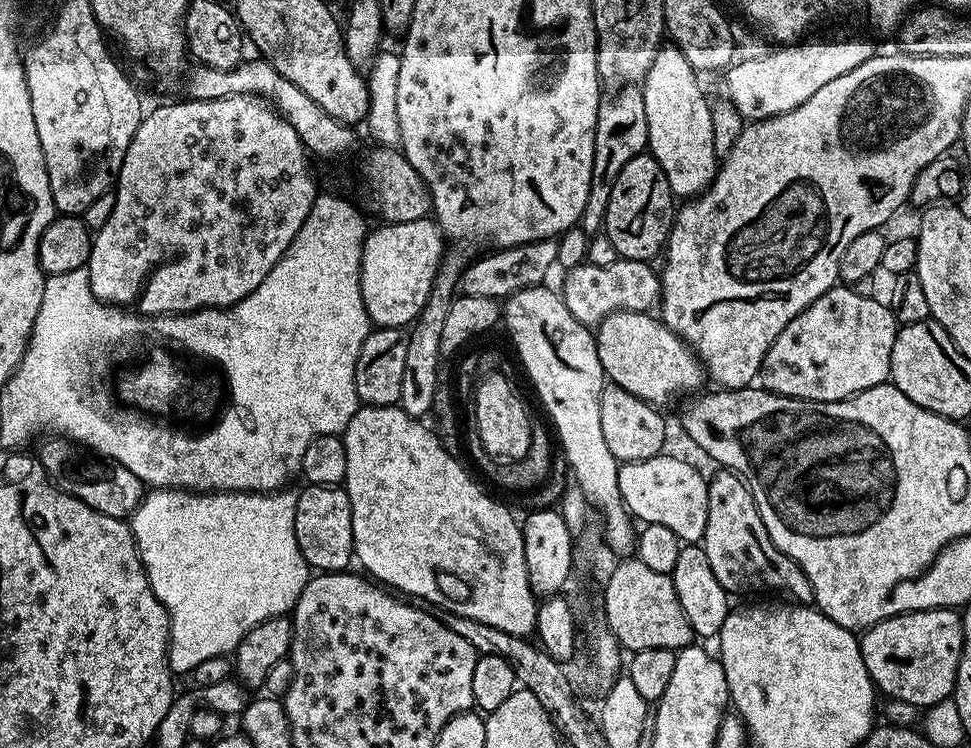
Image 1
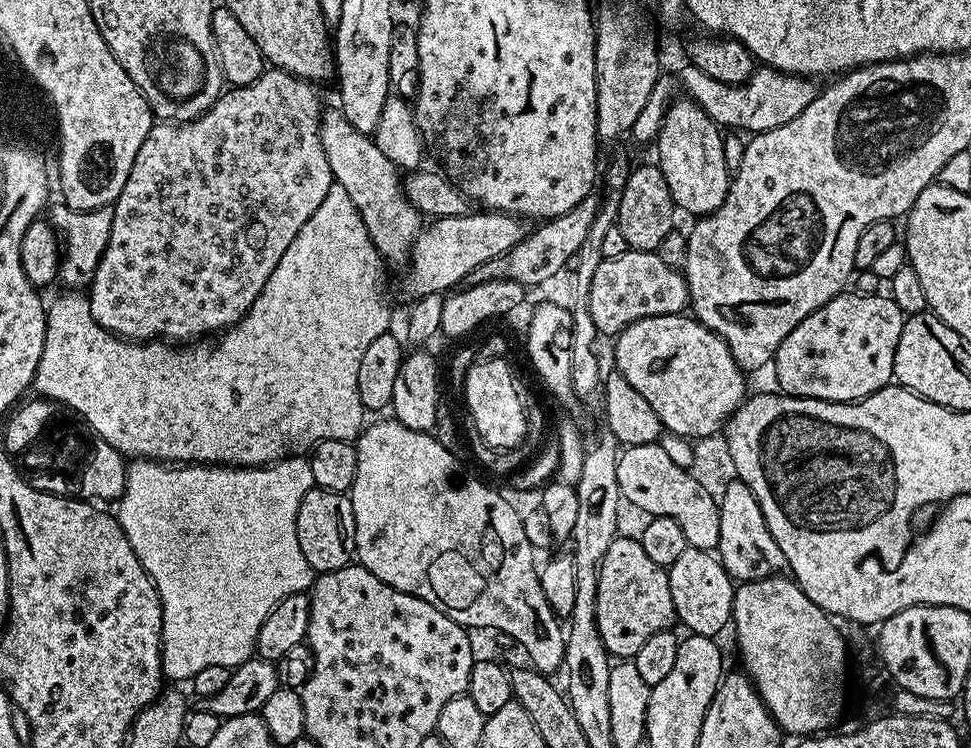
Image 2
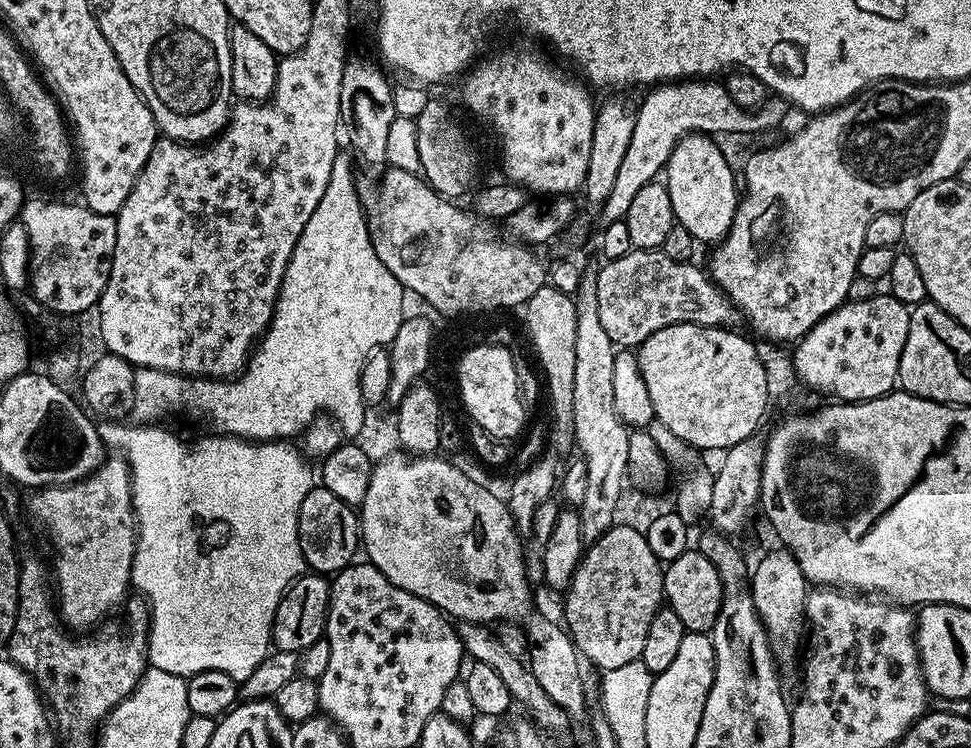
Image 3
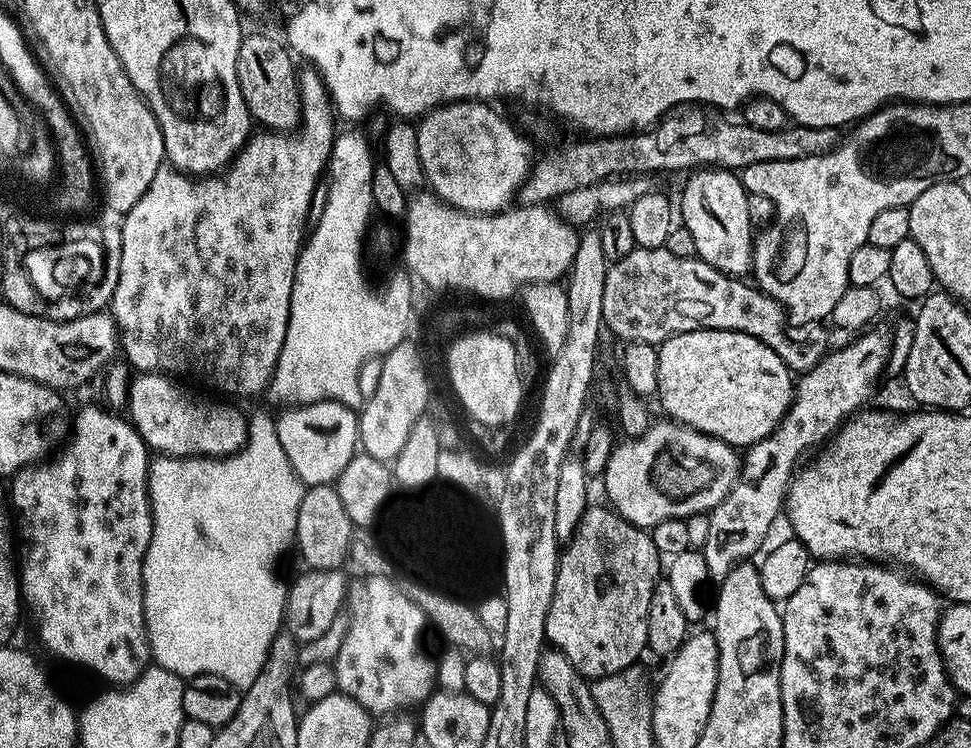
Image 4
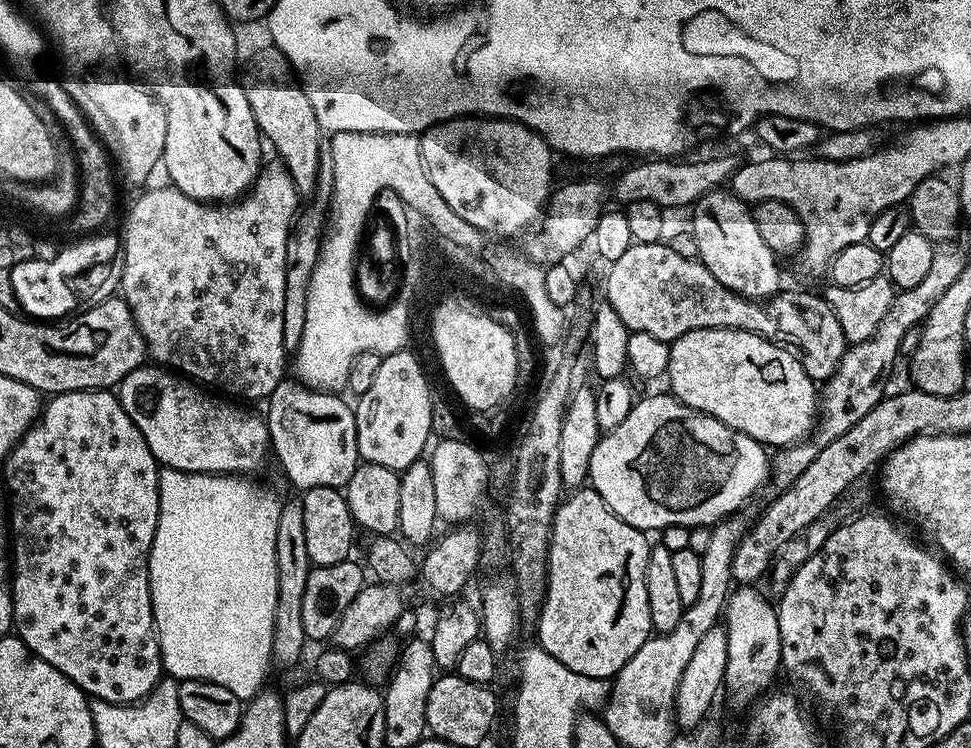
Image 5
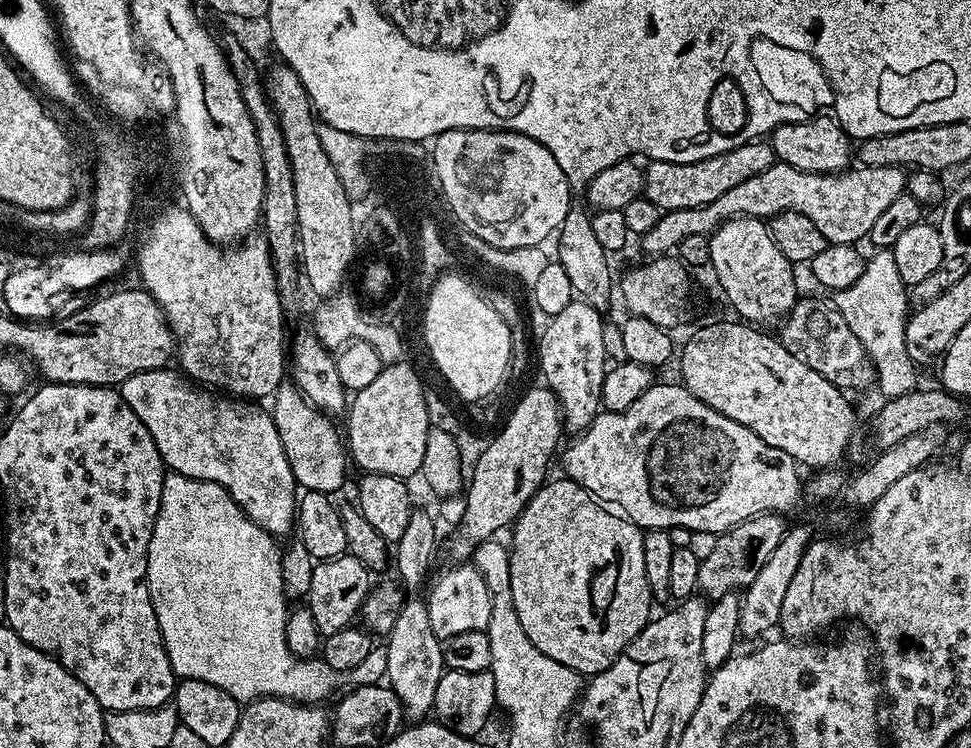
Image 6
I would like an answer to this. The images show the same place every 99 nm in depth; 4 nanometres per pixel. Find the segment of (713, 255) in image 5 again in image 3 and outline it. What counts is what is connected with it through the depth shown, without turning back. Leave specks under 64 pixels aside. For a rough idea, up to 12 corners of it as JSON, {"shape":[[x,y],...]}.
{"shape":[[711,135],[668,159],[675,223],[715,245],[734,222],[736,176]]}

